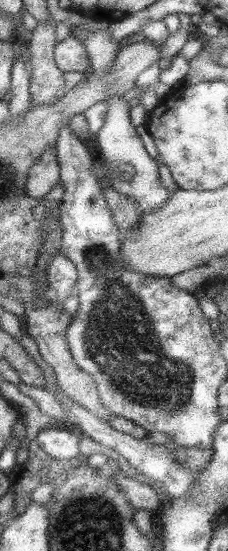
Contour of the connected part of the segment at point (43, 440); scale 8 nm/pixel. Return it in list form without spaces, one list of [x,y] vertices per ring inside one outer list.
[[[73,429],[41,430],[34,441],[51,460],[69,460],[74,464],[80,461],[79,437]]]

